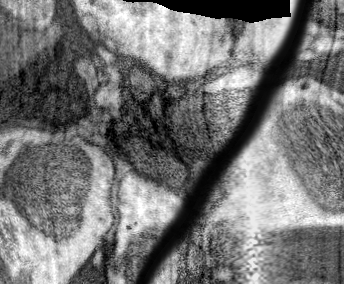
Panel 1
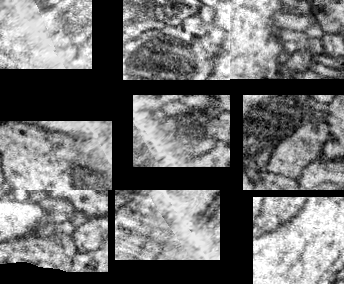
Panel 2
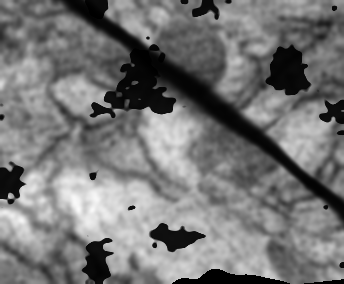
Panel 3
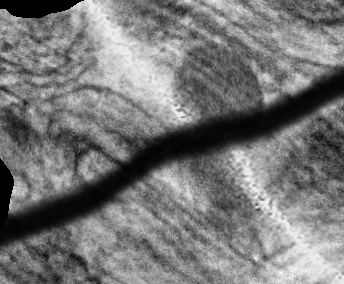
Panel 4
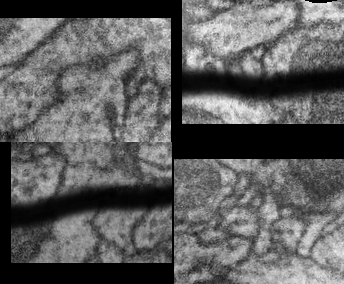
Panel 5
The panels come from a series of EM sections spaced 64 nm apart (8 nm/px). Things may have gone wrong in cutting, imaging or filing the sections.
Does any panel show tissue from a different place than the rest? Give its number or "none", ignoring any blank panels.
1

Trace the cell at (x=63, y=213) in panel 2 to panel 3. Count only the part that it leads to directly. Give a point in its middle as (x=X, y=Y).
(x=297, y=191)

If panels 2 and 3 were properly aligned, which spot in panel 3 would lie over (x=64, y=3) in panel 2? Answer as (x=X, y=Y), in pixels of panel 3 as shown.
(x=256, y=0)

